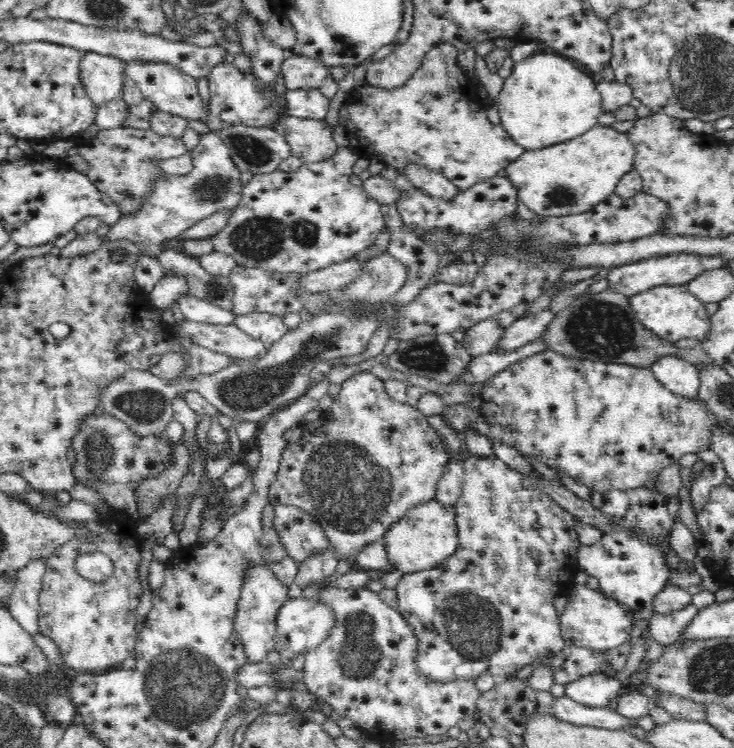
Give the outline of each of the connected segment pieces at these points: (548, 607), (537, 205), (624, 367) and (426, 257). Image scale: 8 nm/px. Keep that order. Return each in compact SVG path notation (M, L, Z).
M466 456L463 462L465 467L465 480L460 499L456 502L457 511L457 535L459 536L456 552L440 562L430 570L422 570L414 573L404 573L397 583L397 606L396 609L404 615L415 630L419 638L418 662L420 670L424 674L434 679L466 678L468 680L476 678L482 672L489 672L495 678L502 678L506 675L516 674L522 670L526 664L538 661L540 663L550 663L556 654L564 648L567 640L561 633L561 622L559 621L554 600L556 596L569 593L570 588L575 583L577 573L580 571L578 564L578 550L582 544L576 533L575 520L564 508L560 507L550 494L544 492L536 486L528 476L508 467L498 457L478 457Z
M596 124L590 130L584 131L584 134L568 138L564 142L530 148L530 150L524 149L518 158L514 158L508 166L505 166L501 174L513 184L517 200L520 200L526 208L540 218L549 218L590 210L600 200L608 198L608 194L614 192L618 178L633 167L632 156L632 144L629 144L625 132L618 132L614 128Z
M548 349L546 352L529 356L512 366L508 366L506 370L496 372L494 376L486 378L482 382L480 388L480 408L460 408L460 404L452 404L446 410L447 425L456 433L470 434L476 431L478 434L486 435L494 442L500 442L501 445L510 446L514 450L518 450L524 457L530 459L532 462L538 462L539 465L548 466L562 476L569 478L570 482L577 482L582 486L586 486L593 493L607 493L611 490L618 490L622 493L627 490L640 489L646 487L646 484L651 480L656 481L659 473L668 466L679 462L680 457L687 453L694 453L699 449L707 450L708 444L706 436L708 436L708 429L704 429L709 420L716 422L716 417L706 410L706 405L700 401L684 400L683 396L674 394L670 390L664 388L660 381L652 373L649 367L637 367L631 364L614 364L612 362L602 362L601 360L588 360L587 358L574 358L566 356L561 352L554 352Z
M384 205L381 206L383 219L385 224L392 228L392 238L387 245L387 253L392 258L398 260L400 265L404 267L406 276L404 278L404 284L398 288L398 292L393 296L399 302L410 302L412 298L416 298L416 294L422 290L425 286L428 286L428 282L434 278L434 274L439 271L441 255L436 251L436 248L432 248L430 244L426 244L420 238L417 238L414 234L403 234L400 231L401 219L400 213L397 211L397 207Z

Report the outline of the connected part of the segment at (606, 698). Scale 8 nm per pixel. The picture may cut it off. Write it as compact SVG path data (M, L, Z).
M598 672L586 674L565 685L565 695L591 707L608 706L614 698L620 696L622 688L622 682L604 672Z

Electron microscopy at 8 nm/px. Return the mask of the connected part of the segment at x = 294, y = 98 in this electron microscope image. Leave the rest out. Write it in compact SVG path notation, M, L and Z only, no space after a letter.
M302 86L297 90L286 90L283 97L286 100L283 114L288 116L322 120L329 109L330 100L319 89Z

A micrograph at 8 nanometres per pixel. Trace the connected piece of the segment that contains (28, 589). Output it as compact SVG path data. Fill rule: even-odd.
M32 561L18 574L18 582L10 592L10 600L7 607L12 616L23 626L23 629L31 636L40 633L40 625L37 613L37 594L41 590L41 580L45 574L45 563Z

